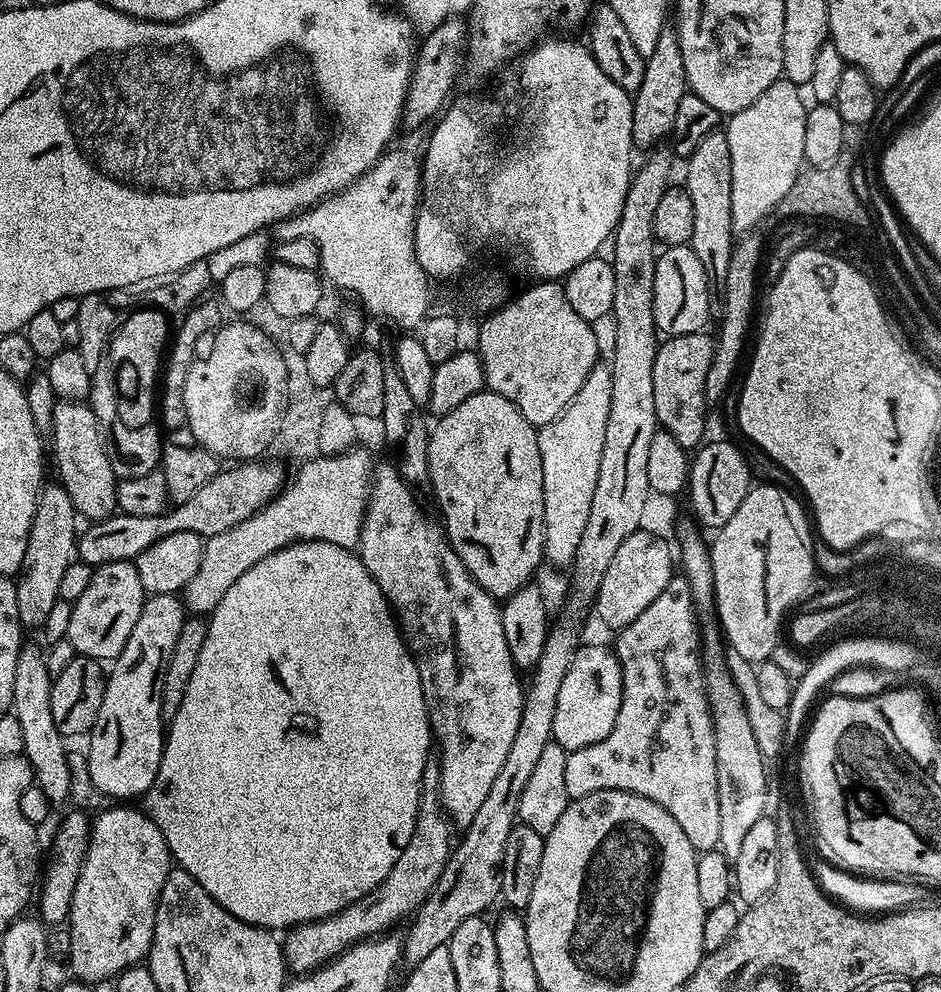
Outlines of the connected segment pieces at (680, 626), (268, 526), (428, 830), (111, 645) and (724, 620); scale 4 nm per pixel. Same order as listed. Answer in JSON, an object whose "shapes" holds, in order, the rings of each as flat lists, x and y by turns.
{"shapes":[[[673,575,672,580,666,582,666,590,662,590,662,594,658,594,658,598,654,598,654,602,650,602,650,606,646,606,646,610,642,610,642,614,638,614,638,618,634,618,634,622,630,622,630,626,619,629,615,636,614,651,620,668,624,671,622,702,618,710,618,718,614,722,614,730,610,730,610,734,606,734,606,738,602,738,602,742,594,742,585,748,574,748,569,751,566,758,566,794,574,800,582,798,586,794,594,794,598,790,626,790,639,796,645,796,650,798,650,802,658,802,658,806,670,810,674,822,678,822,678,826,682,826,682,831,685,832,686,838,690,838,690,842,696,848,697,853,711,852,718,845,719,829,718,770,716,769,714,726,712,725,712,711,708,708,708,695,704,689,702,628,698,623,696,606,692,602,692,591,684,581,683,575]],[[356,451,320,454,303,461,299,465,300,473,293,480,291,477,280,495,258,510,258,514,246,518,246,522,238,522,238,526,222,534,207,537,202,563,182,593,185,609,192,614,212,613,218,602,222,602,222,594,226,594,250,566,302,540,321,540,355,549,360,542,364,514,368,511,368,493,374,471,374,460,366,453]],[[429,755,426,766,422,770,420,783,420,813,414,826,414,834,402,850,402,858,394,862,394,870,386,874,386,878,377,888,370,890,361,900,348,904,340,912,327,916,324,920,311,920,309,924,297,924,283,937,282,947,284,959,289,969,296,974,311,974,321,968,335,956,341,956,348,948,383,936,400,919,411,917,416,909,423,904,424,899,434,890,438,878,446,870,448,860,454,847,454,825,444,810,440,800,440,758,439,755]],[[119,560,99,565,92,573,90,586,86,586,73,603,66,639,81,656,101,662,115,661,130,638,130,630,134,630,134,622,138,622,138,614,142,614,145,599,142,578,138,578,133,561]],[[759,484,748,489,746,498,742,498,742,506,734,510,730,522,721,526,719,534,713,535,716,537,710,540,716,591,714,612,718,617,723,639,731,651,733,648,742,659,752,660,751,662,769,659,776,644,781,643,782,625,789,615,788,607,796,603,799,605,809,595,808,587,812,584,812,576,817,575,813,551,807,548,796,530,783,496,772,484]]]}

